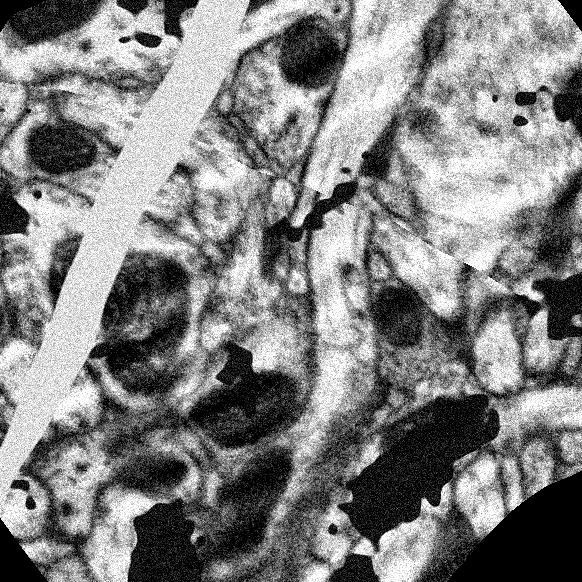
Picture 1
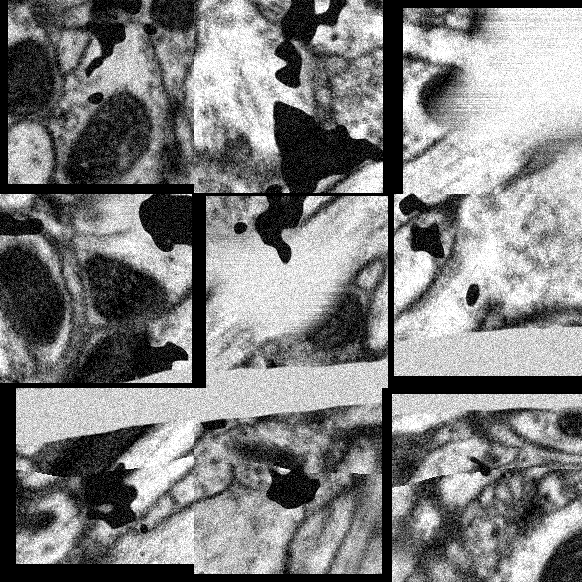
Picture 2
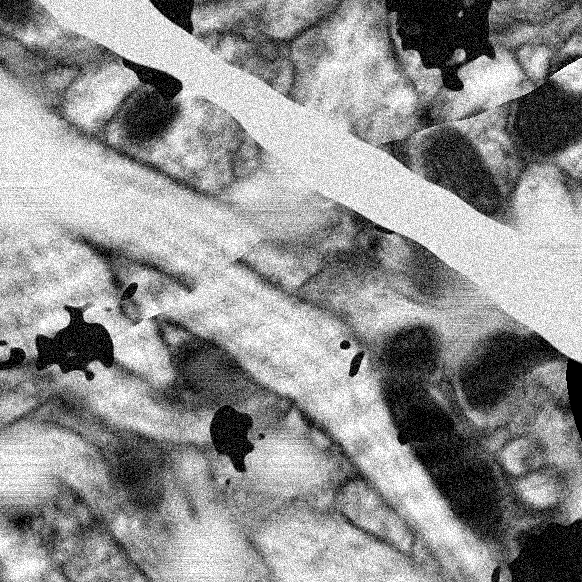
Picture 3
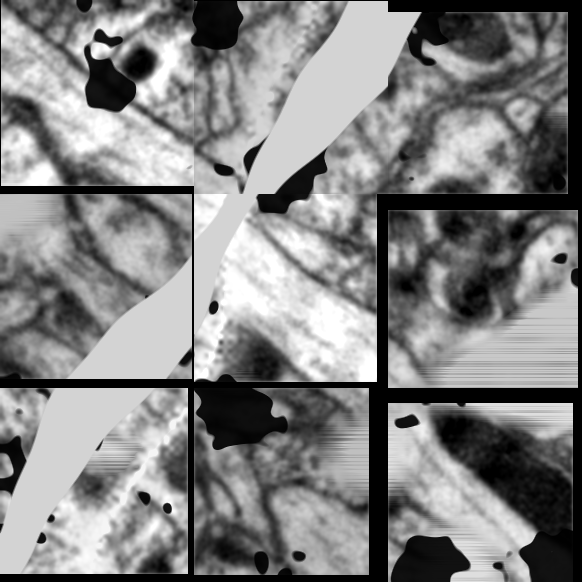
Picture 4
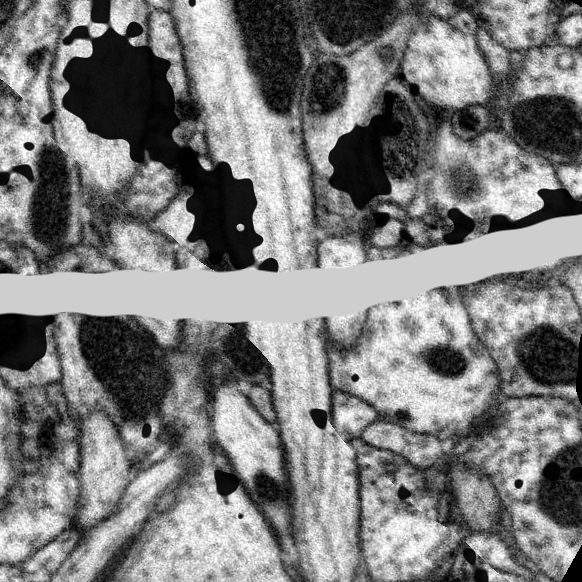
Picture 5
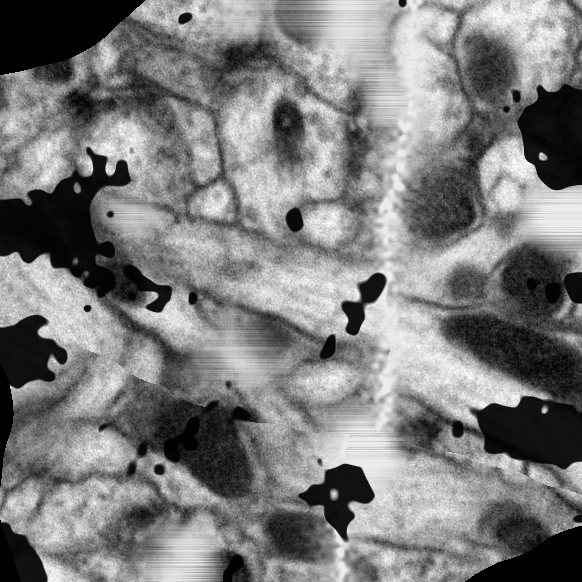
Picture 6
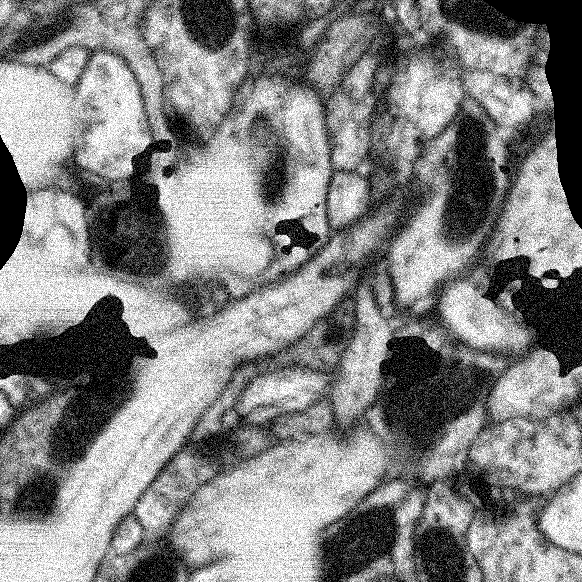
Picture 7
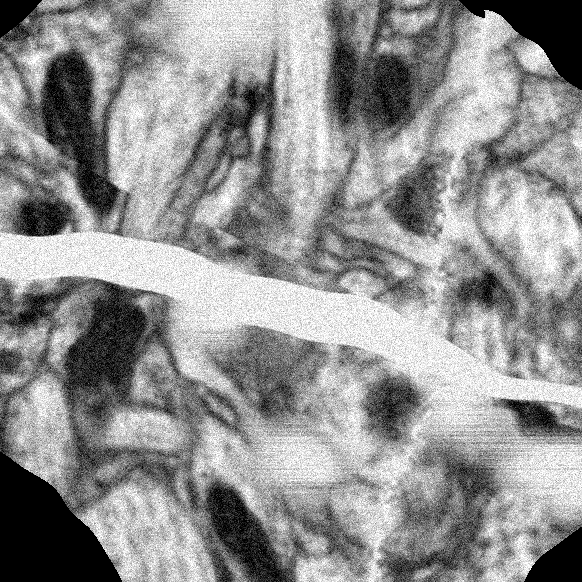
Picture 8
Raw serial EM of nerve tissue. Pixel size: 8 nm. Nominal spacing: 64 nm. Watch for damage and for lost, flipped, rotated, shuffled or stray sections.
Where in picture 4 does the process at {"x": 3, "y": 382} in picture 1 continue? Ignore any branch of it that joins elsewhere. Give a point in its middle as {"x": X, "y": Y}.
{"x": 551, "y": 276}

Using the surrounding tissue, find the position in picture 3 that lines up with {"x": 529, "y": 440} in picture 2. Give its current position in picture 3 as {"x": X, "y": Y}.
{"x": 0, "y": 429}

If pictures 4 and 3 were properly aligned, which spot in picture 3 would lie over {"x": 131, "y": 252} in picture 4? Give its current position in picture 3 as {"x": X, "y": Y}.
{"x": 127, "y": 341}

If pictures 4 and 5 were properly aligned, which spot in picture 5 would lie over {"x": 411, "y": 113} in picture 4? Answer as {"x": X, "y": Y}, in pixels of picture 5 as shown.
{"x": 531, "y": 296}

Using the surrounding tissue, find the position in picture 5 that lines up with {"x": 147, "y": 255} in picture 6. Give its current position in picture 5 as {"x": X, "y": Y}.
{"x": 307, "y": 488}

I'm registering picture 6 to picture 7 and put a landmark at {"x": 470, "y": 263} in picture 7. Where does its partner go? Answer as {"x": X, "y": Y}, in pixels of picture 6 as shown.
{"x": 126, "y": 319}

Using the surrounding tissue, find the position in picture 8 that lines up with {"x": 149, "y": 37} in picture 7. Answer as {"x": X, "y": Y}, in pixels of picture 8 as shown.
{"x": 546, "y": 348}

